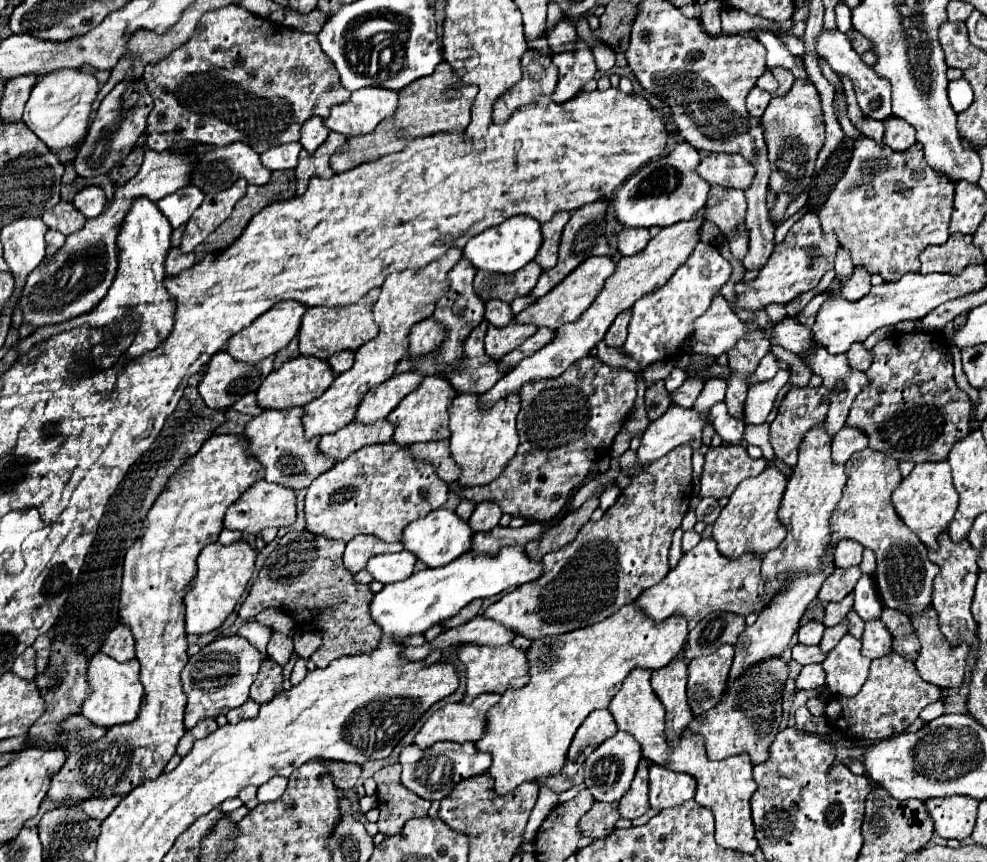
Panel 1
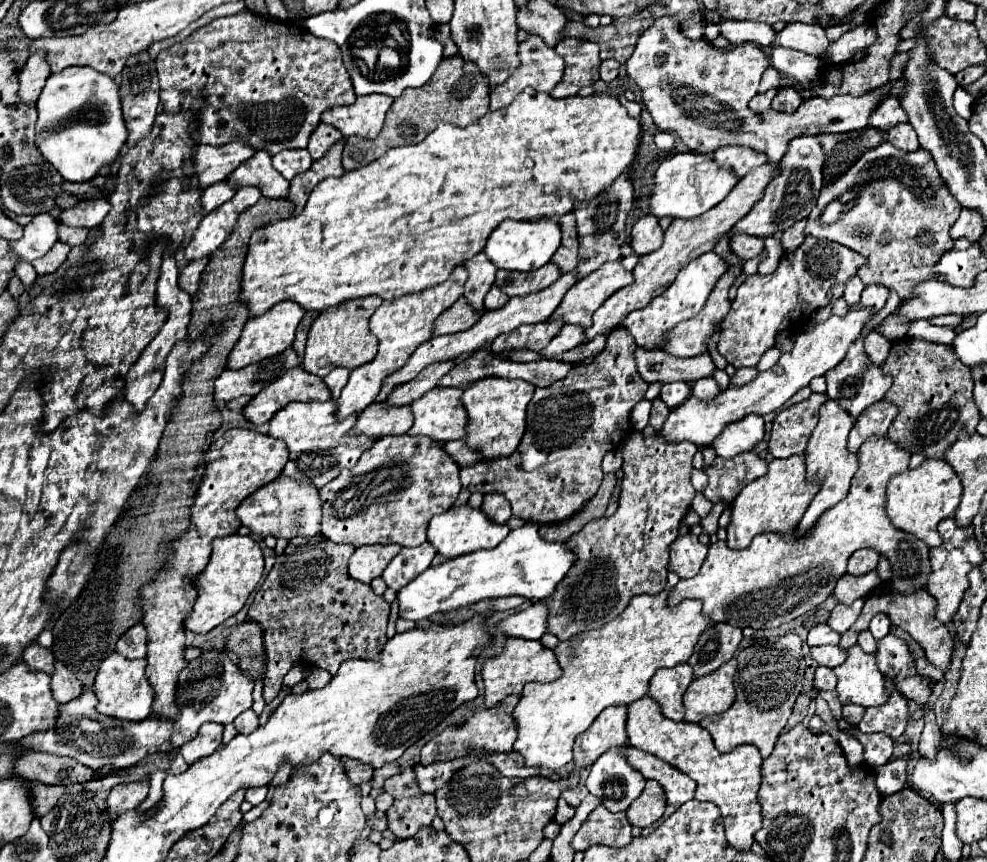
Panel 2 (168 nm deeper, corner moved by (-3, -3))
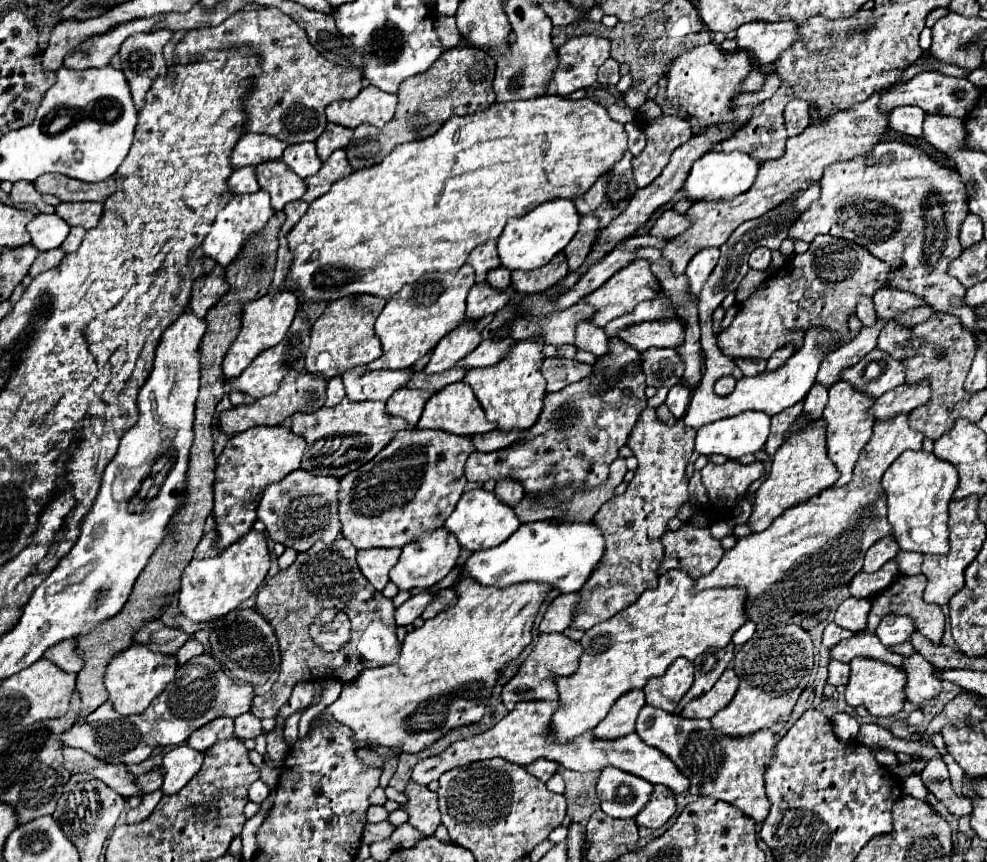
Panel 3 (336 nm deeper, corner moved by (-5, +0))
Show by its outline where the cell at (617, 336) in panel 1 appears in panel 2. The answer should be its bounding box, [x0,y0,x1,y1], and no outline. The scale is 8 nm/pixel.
[460,328,648,524]

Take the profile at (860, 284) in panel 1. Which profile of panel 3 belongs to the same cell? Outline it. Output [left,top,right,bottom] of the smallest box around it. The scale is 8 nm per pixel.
[874,287,924,319]

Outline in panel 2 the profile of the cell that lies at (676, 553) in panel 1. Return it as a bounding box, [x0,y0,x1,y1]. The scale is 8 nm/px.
[512,572,712,770]

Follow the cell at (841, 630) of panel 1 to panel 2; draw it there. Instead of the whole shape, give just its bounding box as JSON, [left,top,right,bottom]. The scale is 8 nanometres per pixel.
[838,590,954,674]

